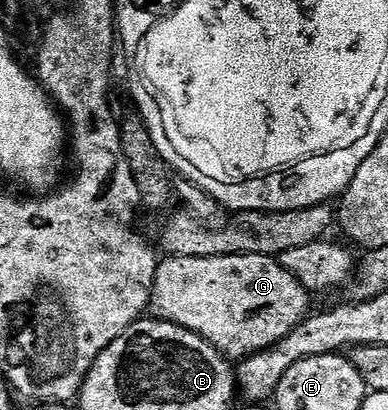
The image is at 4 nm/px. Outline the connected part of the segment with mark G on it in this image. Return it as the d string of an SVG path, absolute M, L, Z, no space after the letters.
M166 256L156 270L148 308L157 319L179 324L200 334L200 338L207 340L227 360L241 362L288 338L288 334L292 334L292 330L296 330L296 326L300 326L300 322L311 315L310 300L312 296L306 287L282 265L281 259L272 256Z

